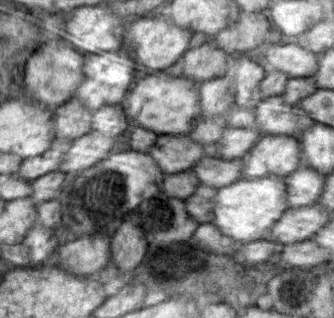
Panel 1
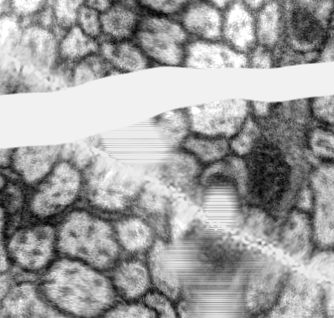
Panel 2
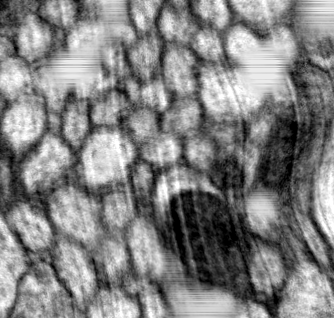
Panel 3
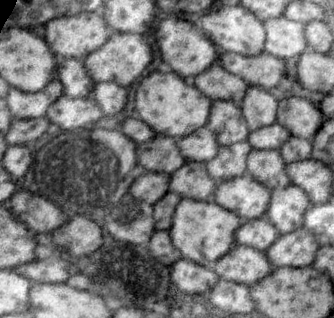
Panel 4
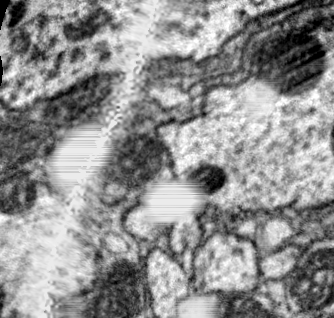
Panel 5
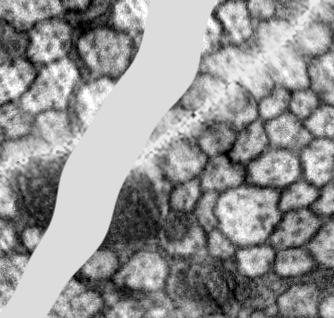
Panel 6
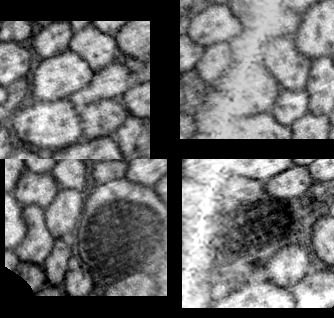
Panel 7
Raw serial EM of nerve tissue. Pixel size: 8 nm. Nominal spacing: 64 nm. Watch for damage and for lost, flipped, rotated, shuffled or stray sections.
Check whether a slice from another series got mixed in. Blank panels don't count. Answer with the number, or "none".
5

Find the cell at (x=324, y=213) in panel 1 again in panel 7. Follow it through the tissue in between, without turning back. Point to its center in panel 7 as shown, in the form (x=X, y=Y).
(x=312, y=131)

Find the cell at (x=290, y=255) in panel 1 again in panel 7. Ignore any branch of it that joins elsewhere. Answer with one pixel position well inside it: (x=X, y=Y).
(x=332, y=164)

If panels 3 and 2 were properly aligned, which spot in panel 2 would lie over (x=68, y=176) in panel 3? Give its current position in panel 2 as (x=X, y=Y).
(x=81, y=206)

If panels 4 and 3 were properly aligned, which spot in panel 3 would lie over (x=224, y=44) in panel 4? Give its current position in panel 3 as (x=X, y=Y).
(x=38, y=135)

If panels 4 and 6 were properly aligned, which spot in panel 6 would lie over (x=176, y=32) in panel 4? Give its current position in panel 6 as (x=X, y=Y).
(x=99, y=38)

